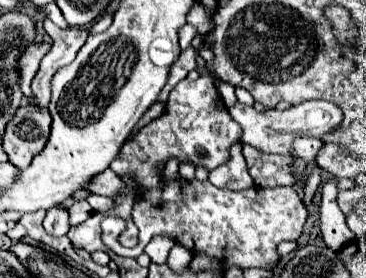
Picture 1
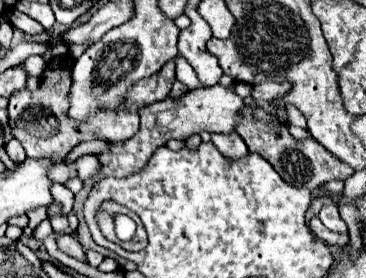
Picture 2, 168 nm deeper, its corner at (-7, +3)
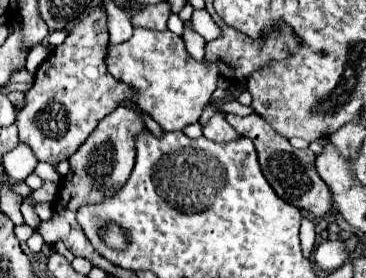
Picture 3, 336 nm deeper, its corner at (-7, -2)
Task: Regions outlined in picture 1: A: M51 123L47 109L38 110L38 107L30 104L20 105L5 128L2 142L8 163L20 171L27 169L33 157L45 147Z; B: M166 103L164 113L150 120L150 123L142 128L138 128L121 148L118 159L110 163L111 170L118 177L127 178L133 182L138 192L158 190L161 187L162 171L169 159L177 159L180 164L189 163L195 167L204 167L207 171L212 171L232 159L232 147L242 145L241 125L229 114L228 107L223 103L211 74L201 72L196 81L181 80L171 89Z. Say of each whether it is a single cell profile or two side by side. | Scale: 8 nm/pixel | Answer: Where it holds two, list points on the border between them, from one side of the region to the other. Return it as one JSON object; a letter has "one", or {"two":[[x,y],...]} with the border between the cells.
{"A":"one","B":"one"}

